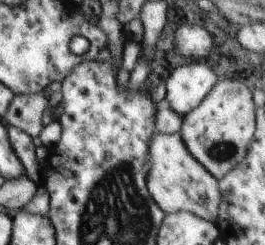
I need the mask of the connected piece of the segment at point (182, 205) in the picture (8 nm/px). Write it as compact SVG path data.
M181 132L166 135L155 133L149 147L151 170L147 175L147 188L152 199L164 210L165 214L190 212L202 219L215 222L223 195L217 180L188 151Z

